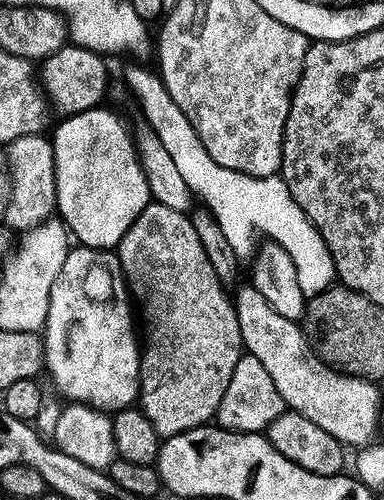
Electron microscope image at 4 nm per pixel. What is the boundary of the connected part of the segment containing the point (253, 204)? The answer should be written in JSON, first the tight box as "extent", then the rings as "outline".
{"extent":[125,67,335,297],"outline":[[[129,67],[125,71],[125,83],[129,86],[130,93],[137,95],[141,102],[147,127],[158,135],[168,156],[175,161],[179,177],[183,177],[192,194],[206,203],[202,204],[215,217],[219,229],[223,229],[223,237],[227,237],[231,249],[235,249],[238,257],[252,256],[259,243],[258,231],[265,235],[261,237],[278,243],[287,253],[291,253],[291,261],[295,261],[295,273],[299,273],[299,286],[303,288],[306,297],[318,295],[334,286],[335,272],[331,253],[323,237],[319,237],[315,225],[307,221],[303,209],[295,205],[285,182],[277,175],[257,179],[253,175],[220,167],[207,153],[207,149],[203,149],[187,117],[183,117],[175,101],[171,101],[160,76],[150,71],[145,67]]]}

